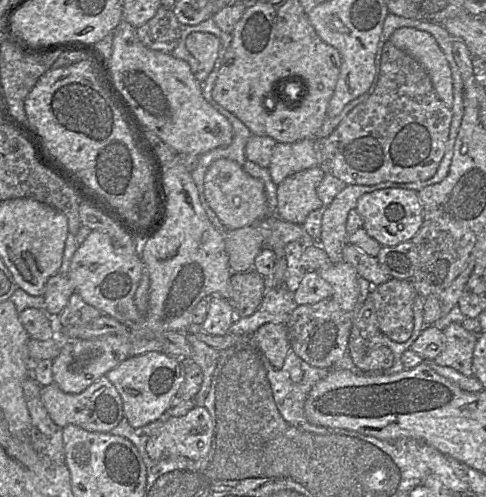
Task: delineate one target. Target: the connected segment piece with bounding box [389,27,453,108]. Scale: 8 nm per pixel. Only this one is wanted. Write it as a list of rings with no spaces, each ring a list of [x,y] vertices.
[[[411,27],[396,29],[389,40],[416,59],[428,73],[433,88],[443,103],[453,104],[453,80],[448,61],[436,40],[427,32]]]

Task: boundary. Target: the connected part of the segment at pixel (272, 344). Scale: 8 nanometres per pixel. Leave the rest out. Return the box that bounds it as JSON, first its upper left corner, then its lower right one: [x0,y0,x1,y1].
[250,322,291,369]

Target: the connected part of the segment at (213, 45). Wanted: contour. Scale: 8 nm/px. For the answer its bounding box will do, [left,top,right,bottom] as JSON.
[185,32,221,83]

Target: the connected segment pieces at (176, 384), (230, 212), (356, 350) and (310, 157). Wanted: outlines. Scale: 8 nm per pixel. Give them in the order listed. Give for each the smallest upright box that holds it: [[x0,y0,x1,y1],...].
[[105,351,183,428],[204,158,269,231],[348,293,393,374],[268,139,316,185]]

